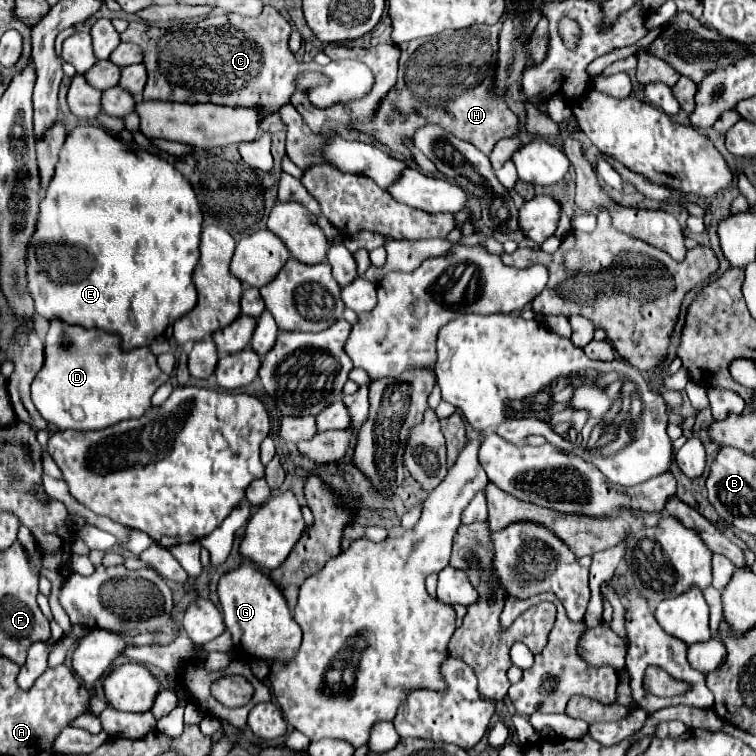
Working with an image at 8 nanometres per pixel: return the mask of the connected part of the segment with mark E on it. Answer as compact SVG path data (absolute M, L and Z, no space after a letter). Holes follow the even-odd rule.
M79 125L75 127L67 139L65 145L59 153L59 163L55 167L55 175L47 187L45 197L39 203L39 221L35 227L35 233L29 241L29 249L27 249L27 287L29 293L33 297L33 305L35 305L35 313L45 317L47 321L59 319L65 325L81 325L85 329L103 329L107 333L115 333L121 337L121 347L125 351L135 349L135 347L143 347L143 345L151 345L157 337L167 339L171 335L173 323L177 321L177 317L187 315L195 305L197 305L197 293L191 281L191 271L199 259L199 235L201 235L201 209L197 203L197 197L191 189L191 185L181 177L181 173L169 165L167 161L159 159L153 153L147 151L133 151L127 149L120 139L111 137L105 129L95 127L95 125ZM41 245L63 245L65 249L59 249L57 255L61 255L61 271L37 271L37 249Z

